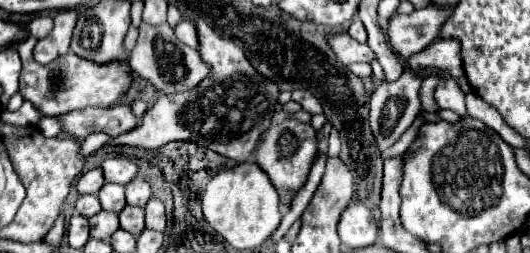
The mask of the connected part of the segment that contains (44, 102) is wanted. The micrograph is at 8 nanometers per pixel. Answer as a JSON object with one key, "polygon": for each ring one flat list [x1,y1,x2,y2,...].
{"polygon":[[29,36,17,48,23,62,19,90,23,98,31,100,33,106,41,110,45,116,55,116,87,106,111,106,113,102,121,100,133,84,129,60,123,60,123,64,97,64,93,60,85,60,81,56,75,56,73,52,67,52,65,56,41,66,39,62,33,60,33,46,35,38]]}

